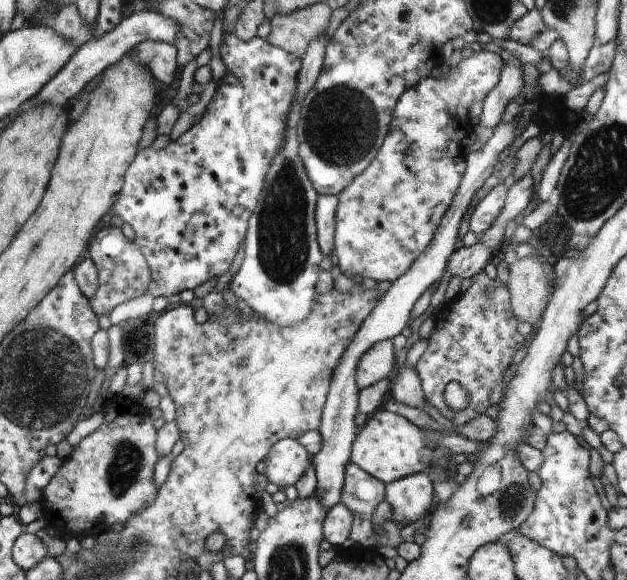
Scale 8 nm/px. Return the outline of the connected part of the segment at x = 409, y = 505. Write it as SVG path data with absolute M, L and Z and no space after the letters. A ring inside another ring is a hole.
M422 472L387 483L384 499L394 510L393 522L403 528L426 515L432 495L432 481L427 472Z

